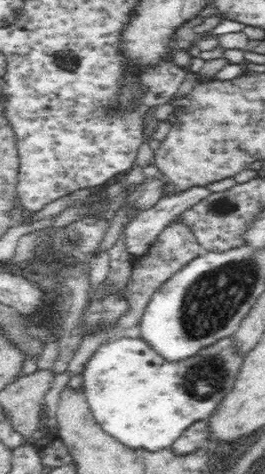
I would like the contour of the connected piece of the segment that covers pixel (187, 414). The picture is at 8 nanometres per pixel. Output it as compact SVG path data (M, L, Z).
M120 337L113 342L103 343L88 359L82 371L84 383L81 389L96 422L106 434L134 451L157 452L170 448L190 425L206 420L216 409L218 401L232 391L236 371L240 369L243 359L236 355L232 339L224 339L202 349L200 355L184 359L182 365L162 361L162 357L156 355L142 338Z

